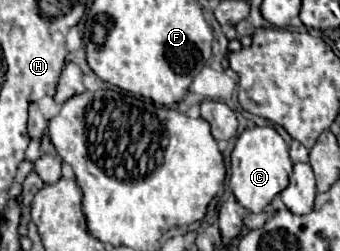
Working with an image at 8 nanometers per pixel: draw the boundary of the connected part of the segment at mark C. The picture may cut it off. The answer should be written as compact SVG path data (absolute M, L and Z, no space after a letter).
M255 126L255 128L247 128L233 152L231 152L231 190L237 198L237 202L247 208L249 212L261 212L267 204L271 204L271 200L287 188L289 184L289 176L293 170L293 160L289 158L289 146L285 144L285 140L275 132L275 128L271 126Z

